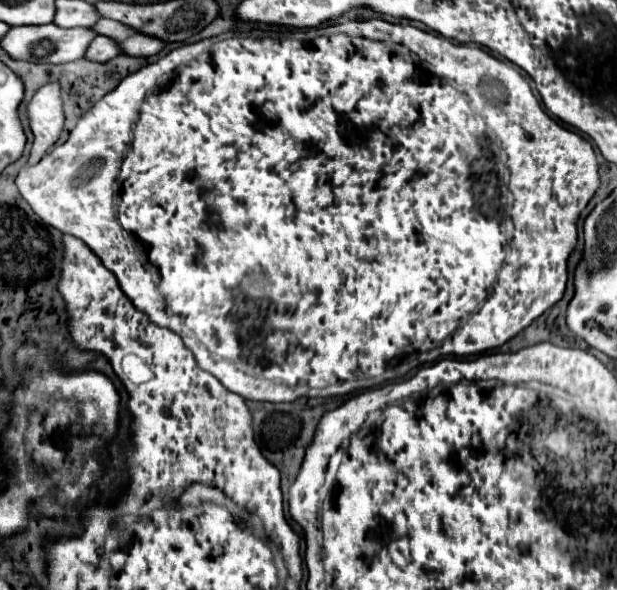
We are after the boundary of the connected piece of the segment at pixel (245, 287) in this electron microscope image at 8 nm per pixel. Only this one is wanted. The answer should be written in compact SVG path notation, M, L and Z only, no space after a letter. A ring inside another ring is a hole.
M384 19L353 20L326 26L323 33L316 33L316 29L274 29L274 31L270 31L270 29L264 29L264 31L262 29L252 29L246 35L234 35L234 37L222 37L222 39L210 37L210 39L202 39L198 43L182 45L182 47L170 51L168 55L160 57L156 63L150 63L150 65L138 69L136 73L124 77L116 89L106 93L88 113L82 115L82 119L78 121L78 125L74 127L74 131L70 133L70 137L68 137L68 141L64 145L54 147L40 163L24 167L16 177L16 185L18 185L20 193L22 193L22 197L30 203L32 211L46 225L52 225L62 233L68 233L68 235L74 235L74 237L82 239L94 253L98 253L104 267L108 267L118 277L118 283L120 283L122 291L134 303L134 307L144 311L148 315L150 323L154 323L158 327L174 329L174 333L178 333L182 337L182 341L186 343L186 347L194 353L196 363L198 363L200 369L212 373L228 391L238 393L244 399L270 401L270 403L294 401L298 397L347 395L356 390L365 390L380 386L384 382L402 378L410 369L414 369L414 367L418 367L422 363L432 363L440 355L468 357L468 355L478 355L478 353L484 353L484 351L490 351L490 349L496 349L496 347L504 345L508 339L518 335L524 327L528 327L536 317L540 317L546 309L550 309L564 295L568 280L566 259L568 259L568 255L570 255L570 251L572 251L572 247L576 243L576 219L580 217L582 209L586 207L586 203L596 193L598 183L600 183L600 179L598 179L598 161L596 161L596 153L594 153L594 147L592 147L590 139L586 139L584 135L580 135L576 131L570 131L570 129L562 127L560 123L556 123L544 111L544 107L538 103L538 99L534 97L528 81L510 63L490 55L488 51L484 51L478 45L454 43L454 41L450 41L446 37L442 39L442 35L428 33L428 31L422 31L422 29L412 27L412 25L394 25L394 23L388 23ZM488 123L490 123L490 129L494 129L496 135L500 137L500 147L498 149L486 135ZM508 173L510 173L510 185L506 185L506 189L510 189L510 191L506 191L506 199L504 199L504 181L506 181Z

